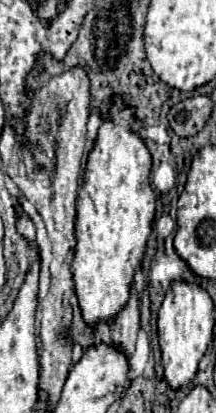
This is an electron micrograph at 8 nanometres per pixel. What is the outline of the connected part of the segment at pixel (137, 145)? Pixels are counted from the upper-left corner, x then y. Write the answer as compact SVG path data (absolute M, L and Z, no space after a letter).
M113 97L113 105L101 123L97 145L89 153L77 197L77 249L71 271L83 319L93 329L101 321L113 321L127 305L135 271L145 257L147 239L153 231L157 199L149 183L151 155L143 139L131 129L133 121L133 109L123 107L119 97Z

